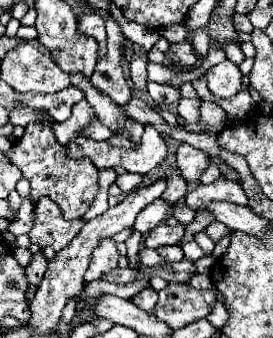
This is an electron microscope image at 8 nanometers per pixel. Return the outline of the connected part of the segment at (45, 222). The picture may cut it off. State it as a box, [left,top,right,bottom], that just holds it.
[28,197,84,251]

